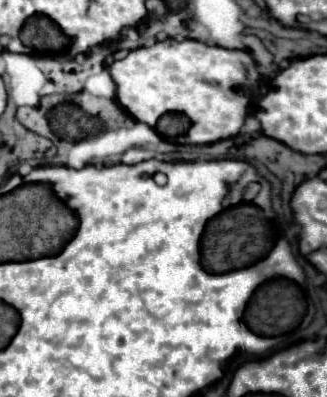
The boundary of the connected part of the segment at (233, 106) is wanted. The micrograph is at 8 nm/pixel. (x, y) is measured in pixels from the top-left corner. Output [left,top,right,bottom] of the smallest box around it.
[109,40,261,144]

